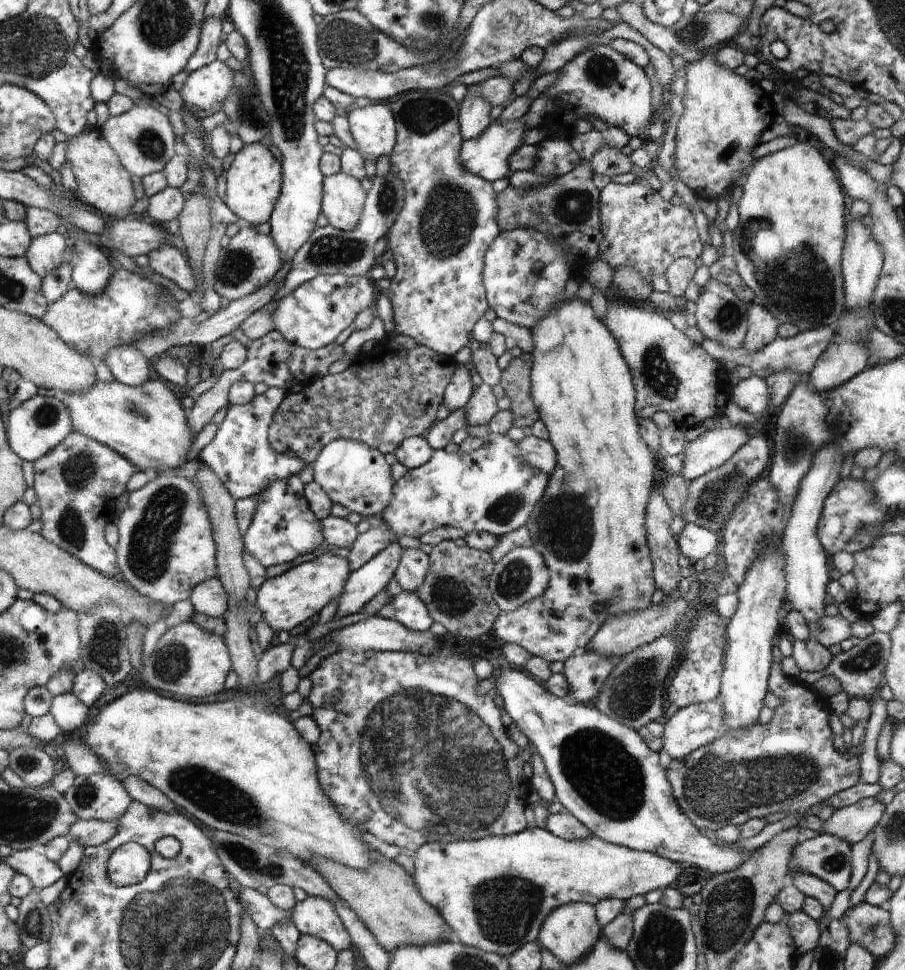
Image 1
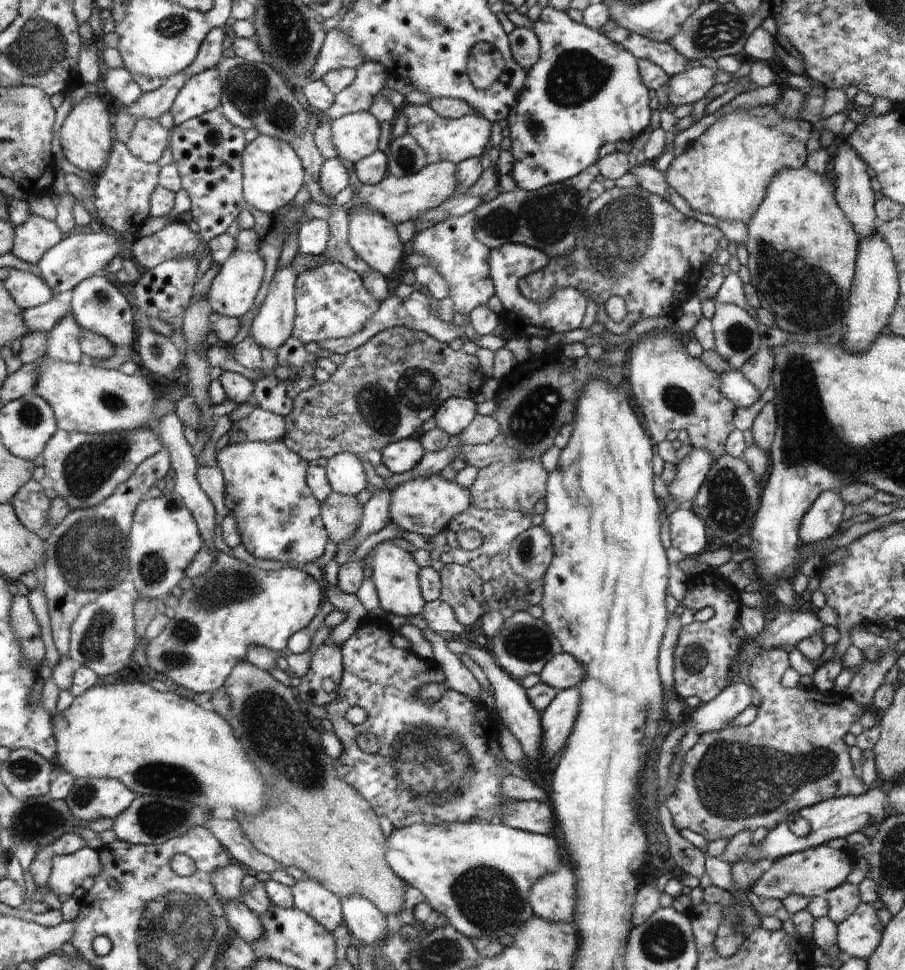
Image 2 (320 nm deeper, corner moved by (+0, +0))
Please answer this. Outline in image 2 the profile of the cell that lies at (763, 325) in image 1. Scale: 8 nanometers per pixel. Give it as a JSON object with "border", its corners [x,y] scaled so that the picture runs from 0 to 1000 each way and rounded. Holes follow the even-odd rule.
{"border":[[[843,352],[843,356],[820,376],[818,384],[839,402],[843,404],[852,398],[852,384],[855,379],[854,365]]]}

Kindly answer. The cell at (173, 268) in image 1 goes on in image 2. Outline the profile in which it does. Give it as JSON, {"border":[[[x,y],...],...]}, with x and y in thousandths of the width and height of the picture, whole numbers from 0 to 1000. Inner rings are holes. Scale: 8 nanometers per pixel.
{"border":[[[189,228],[178,237],[161,243],[150,244],[146,253],[146,264],[150,274],[157,278],[175,275],[188,267],[212,267],[220,270],[231,262],[231,254],[212,231]]]}

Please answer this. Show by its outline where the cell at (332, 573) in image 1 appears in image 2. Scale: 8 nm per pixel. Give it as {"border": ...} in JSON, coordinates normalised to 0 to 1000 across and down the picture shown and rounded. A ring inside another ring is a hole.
{"border":[[[241,567],[233,585],[224,593],[213,597],[212,606],[207,609],[201,609],[200,611],[201,612],[199,612],[196,618],[190,620],[193,629],[192,637],[187,639],[186,643],[181,646],[181,649],[179,649],[172,658],[169,658],[162,663],[161,676],[164,676],[164,685],[166,685],[168,691],[172,691],[172,693],[186,697],[190,703],[199,705],[199,707],[203,707],[203,709],[208,709],[208,711],[214,711],[214,713],[220,714],[235,714],[236,712],[241,712],[250,703],[261,685],[272,680],[273,670],[278,665],[294,667],[302,671],[314,670],[314,668],[316,668],[316,662],[318,662],[318,658],[320,658],[323,654],[327,654],[327,652],[334,649],[334,647],[339,649],[343,639],[345,639],[345,637],[349,635],[349,631],[354,629],[356,616],[359,616],[358,610],[356,610],[356,606],[354,606],[354,602],[351,602],[343,592],[336,592],[335,587],[318,585],[308,588],[291,588],[290,586],[277,584],[243,567]]]}

